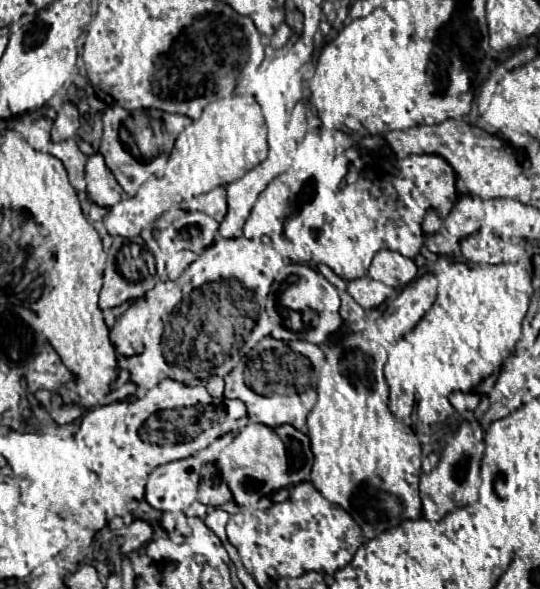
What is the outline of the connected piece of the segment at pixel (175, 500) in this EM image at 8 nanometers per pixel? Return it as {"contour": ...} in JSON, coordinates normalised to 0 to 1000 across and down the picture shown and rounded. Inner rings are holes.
{"contour":[[[354,772],[291,793],[272,813],[269,851],[291,868],[339,868],[365,851],[369,800],[376,786]]]}

